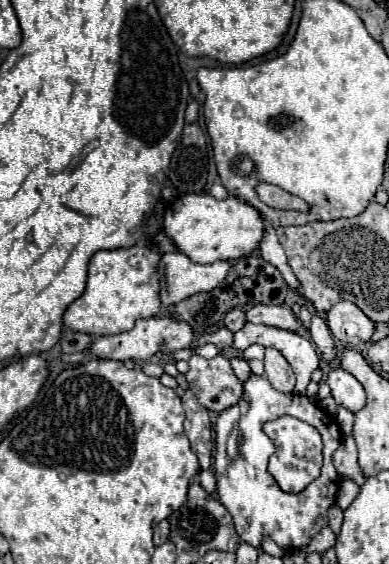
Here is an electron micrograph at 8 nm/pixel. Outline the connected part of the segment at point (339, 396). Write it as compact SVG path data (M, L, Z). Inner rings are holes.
M333 369L325 381L331 387L331 395L337 405L349 409L351 413L357 413L365 407L363 385L345 369Z

